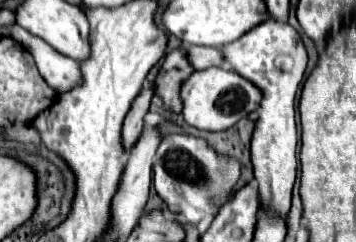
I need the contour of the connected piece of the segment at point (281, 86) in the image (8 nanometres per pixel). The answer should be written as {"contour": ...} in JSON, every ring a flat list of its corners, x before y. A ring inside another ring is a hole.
{"contour":[[267,20,239,40,223,48,223,56,229,66,243,78,251,80,263,90,263,102,259,108,259,122,251,142,251,158,255,168,255,180,259,184,259,198,263,208,275,212,281,220,287,220,291,208,291,190,297,174,297,124,295,124,295,96,301,86,307,68,307,50,297,30,287,22]]}

